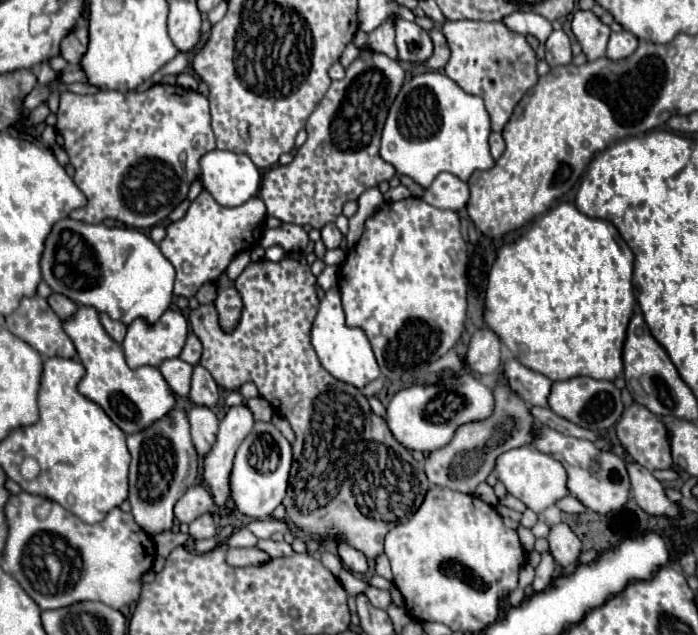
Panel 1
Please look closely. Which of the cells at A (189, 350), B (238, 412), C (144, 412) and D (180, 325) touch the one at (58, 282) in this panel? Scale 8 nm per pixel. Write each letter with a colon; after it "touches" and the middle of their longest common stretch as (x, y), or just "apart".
A: apart
B: apart
C: touches (91, 307)
D: touches (147, 323)

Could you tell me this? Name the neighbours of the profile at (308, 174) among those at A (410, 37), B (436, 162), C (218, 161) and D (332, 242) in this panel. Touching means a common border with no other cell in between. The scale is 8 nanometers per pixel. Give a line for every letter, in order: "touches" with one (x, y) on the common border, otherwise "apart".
A: touches (400, 63)
B: touches (382, 131)
C: touches (260, 183)
D: touches (327, 223)

